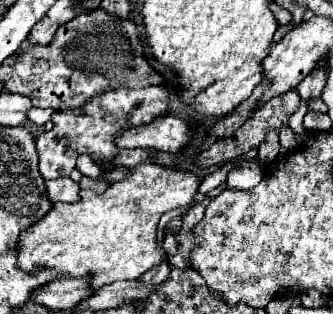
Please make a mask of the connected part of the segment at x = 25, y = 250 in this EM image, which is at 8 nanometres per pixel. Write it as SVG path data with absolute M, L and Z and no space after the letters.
M140 162L130 168L128 178L112 182L104 194L80 190L78 202L52 204L44 218L20 232L16 266L28 274L52 268L58 278L88 276L92 290L116 280L136 280L166 260L164 250L156 246L156 226L168 210L190 206L198 184L200 178L192 172Z

